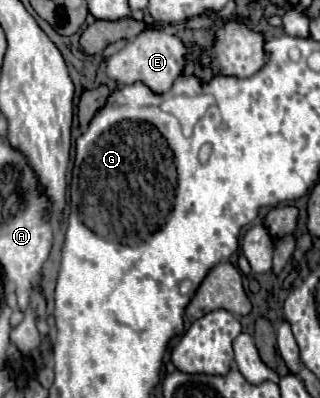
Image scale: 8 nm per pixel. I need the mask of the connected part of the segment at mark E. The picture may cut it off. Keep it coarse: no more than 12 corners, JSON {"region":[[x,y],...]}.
{"region":[[145,30],[107,60],[119,84],[163,94],[187,62],[185,44]]}

